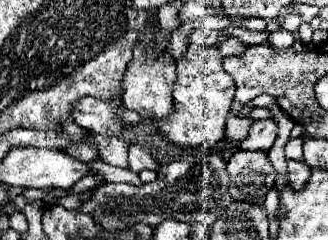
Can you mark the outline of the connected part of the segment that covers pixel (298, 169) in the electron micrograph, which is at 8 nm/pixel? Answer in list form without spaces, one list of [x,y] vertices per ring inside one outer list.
[[[289,161],[289,185],[293,189],[305,187],[305,183],[309,179],[309,171],[311,171],[311,167],[305,165],[303,161]]]

